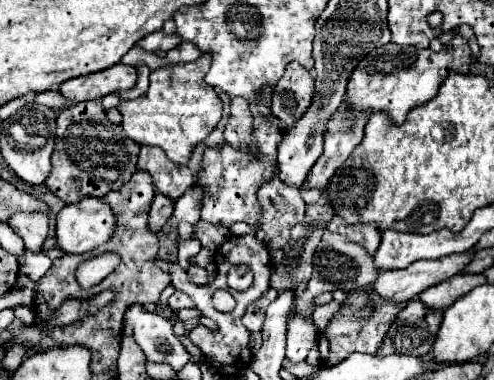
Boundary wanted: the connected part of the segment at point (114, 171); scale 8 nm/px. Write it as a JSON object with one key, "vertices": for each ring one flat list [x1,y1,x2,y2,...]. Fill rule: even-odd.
{"vertices":[[79,102,61,110,57,116,57,136,51,158,53,170,45,184,67,204,73,204,85,196,105,196,107,192,121,188,133,172,137,172,137,154,139,146,123,134,121,126,109,122,99,102],[97,166,103,170,91,170]]}

